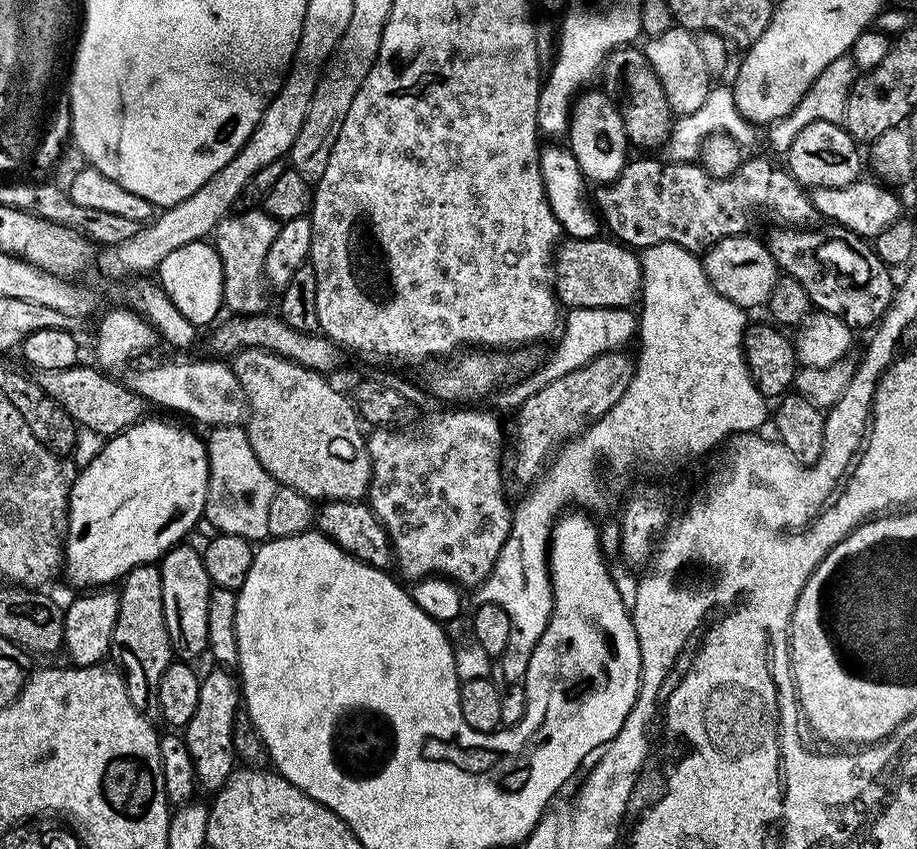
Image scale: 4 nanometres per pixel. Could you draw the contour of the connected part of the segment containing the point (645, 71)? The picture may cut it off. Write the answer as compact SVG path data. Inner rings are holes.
M636 46L615 48L604 62L603 80L603 91L615 97L614 103L620 109L622 126L628 135L629 145L633 149L663 149L672 132L674 113L670 102L666 102L662 82L658 82L658 74L654 74L654 66L650 66L644 51Z

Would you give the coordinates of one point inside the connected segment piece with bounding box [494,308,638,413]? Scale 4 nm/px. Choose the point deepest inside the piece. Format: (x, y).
(588, 332)

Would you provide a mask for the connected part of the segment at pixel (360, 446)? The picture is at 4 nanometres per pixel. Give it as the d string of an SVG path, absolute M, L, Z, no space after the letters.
M244 348L231 357L230 367L232 373L238 378L238 382L244 391L244 397L248 400L248 410L246 413L246 429L250 440L250 446L254 450L254 455L265 467L266 471L273 477L277 485L298 490L313 502L323 502L325 500L354 500L363 501L368 494L368 487L372 481L372 463L368 453L368 441L365 433L360 433L362 421L356 411L355 403L348 400L331 384L327 375L315 372L309 368L303 368L301 364L295 364L292 360L282 358L273 352L267 352L264 348Z

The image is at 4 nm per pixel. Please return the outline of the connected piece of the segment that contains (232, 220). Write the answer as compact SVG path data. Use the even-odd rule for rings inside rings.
M240 210L225 216L217 224L214 231L214 247L218 258L221 259L224 275L223 307L229 313L237 316L258 316L267 309L264 308L268 304L268 296L264 293L264 267L266 254L270 254L270 246L279 229L278 221L263 210Z

